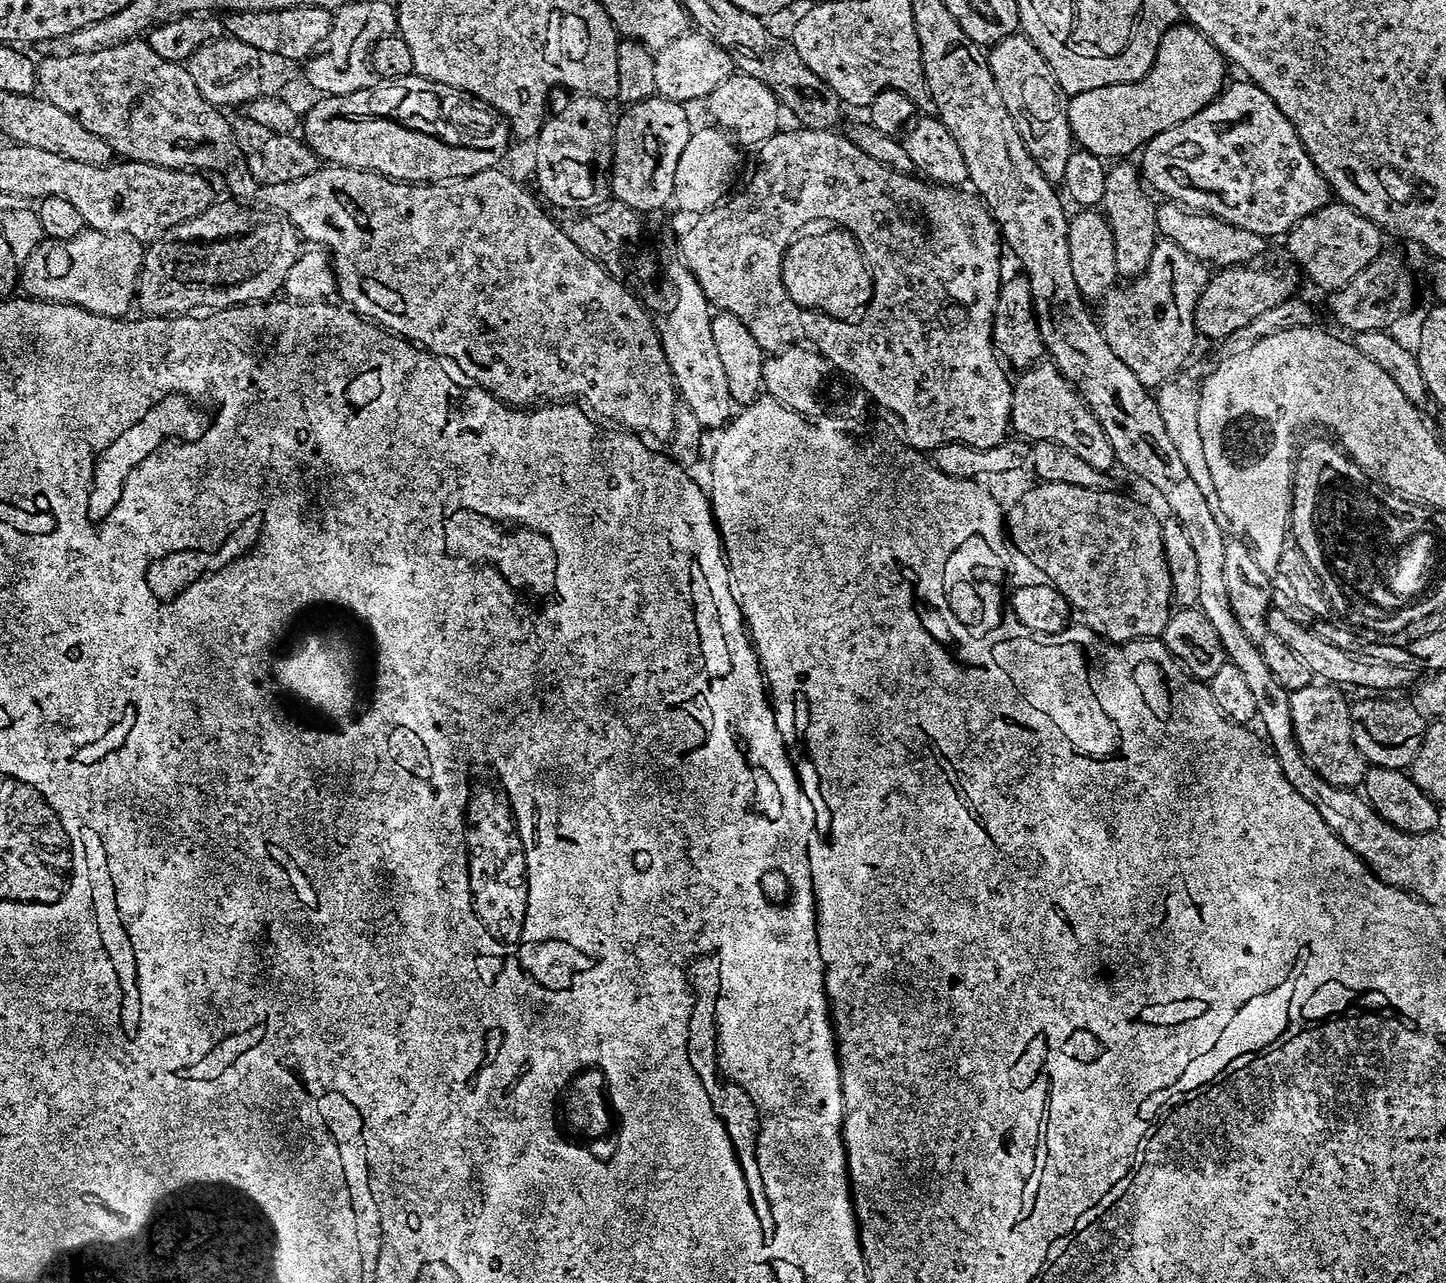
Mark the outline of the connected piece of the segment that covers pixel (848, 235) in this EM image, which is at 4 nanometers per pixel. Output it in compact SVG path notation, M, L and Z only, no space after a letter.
M841 228L829 229L814 234L803 233L789 243L783 256L783 285L790 298L803 308L821 311L836 319L853 319L872 300L871 268L851 232Z

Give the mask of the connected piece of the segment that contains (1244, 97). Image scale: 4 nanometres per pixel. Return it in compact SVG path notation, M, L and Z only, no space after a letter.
M1247 78L1239 79L1240 80L1234 81L1233 84L1231 81L1216 99L1211 100L1202 110L1198 110L1198 114L1194 114L1194 118L1186 118L1182 122L1178 122L1178 126L1170 126L1170 130L1160 132L1154 139L1148 141L1142 149L1142 155L1144 155L1144 157L1138 160L1138 164L1142 169L1143 179L1147 181L1153 189L1156 187L1158 191L1165 192L1165 194L1168 195L1165 197L1167 197L1169 201L1179 202L1194 210L1216 216L1218 219L1226 220L1242 230L1250 230L1254 234L1265 238L1280 235L1280 237L1283 237L1285 234L1291 232L1292 229L1296 227L1296 223L1302 218L1314 214L1319 208L1324 208L1330 203L1328 180L1318 170L1318 166L1314 166L1314 162L1308 157L1308 152L1304 149L1304 144L1300 140L1300 135L1296 132L1296 127L1286 118L1286 114L1282 114L1282 110L1278 110L1274 98L1270 98L1270 94L1263 92L1261 88L1253 84L1251 80Z

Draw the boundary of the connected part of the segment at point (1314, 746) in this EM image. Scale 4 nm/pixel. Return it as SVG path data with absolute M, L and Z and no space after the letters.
M1313 682L1302 686L1297 692L1289 695L1292 711L1292 728L1296 731L1296 740L1300 743L1302 754L1310 762L1310 766L1331 784L1356 786L1364 779L1366 771L1365 757L1360 755L1358 746L1352 737L1352 711L1348 700L1344 697L1345 689L1327 682Z

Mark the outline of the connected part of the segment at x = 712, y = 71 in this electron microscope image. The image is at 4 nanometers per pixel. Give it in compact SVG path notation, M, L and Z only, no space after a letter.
M699 30L683 32L678 38L666 42L666 46L655 49L655 54L654 86L657 93L667 100L703 101L734 72L732 56L722 46L718 46L714 38Z

